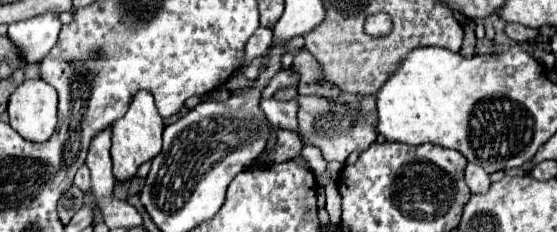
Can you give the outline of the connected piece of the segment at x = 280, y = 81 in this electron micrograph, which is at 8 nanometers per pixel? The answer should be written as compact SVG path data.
M281 70L269 84L267 84L267 88L263 90L263 98L271 98L277 90L281 90L281 88L285 88L285 86L297 86L299 84L299 74L293 74L291 70Z

